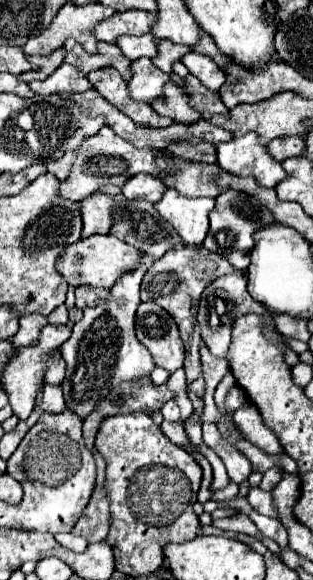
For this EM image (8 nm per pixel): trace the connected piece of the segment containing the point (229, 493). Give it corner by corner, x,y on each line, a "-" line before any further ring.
229,480
228,485
219,491
216,491
213,493
213,496
211,500
216,500
216,501
229,501
233,499
239,491
239,486

